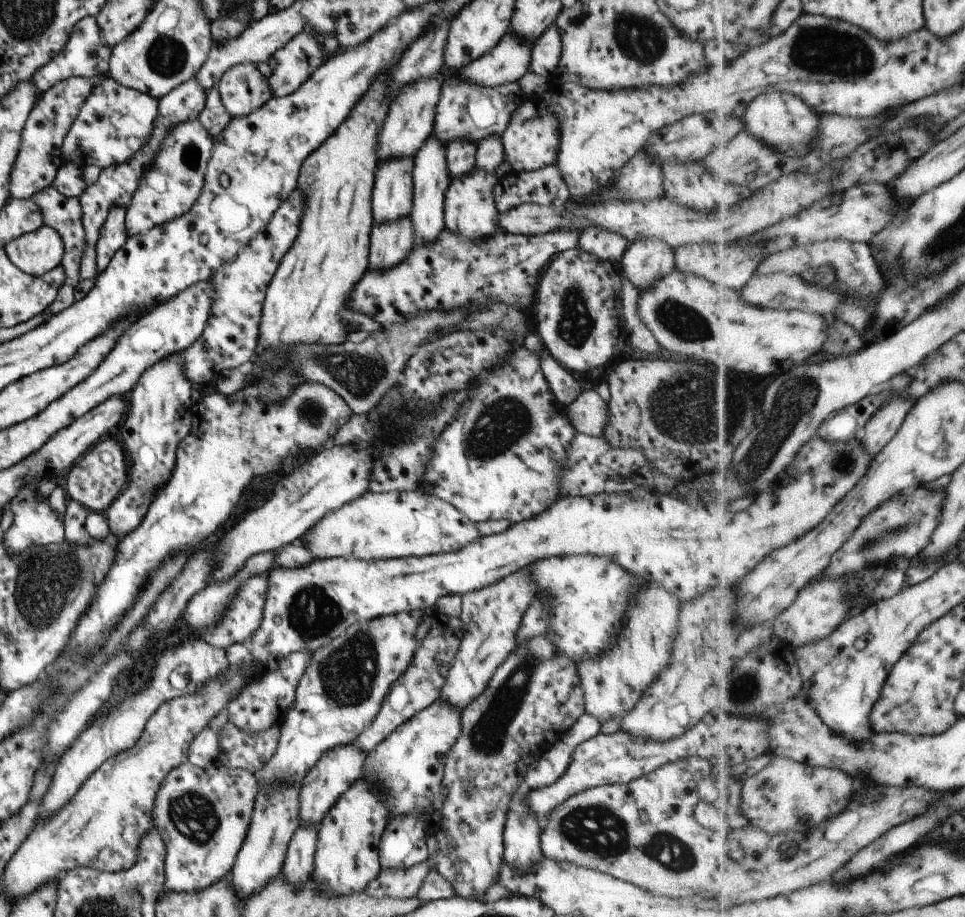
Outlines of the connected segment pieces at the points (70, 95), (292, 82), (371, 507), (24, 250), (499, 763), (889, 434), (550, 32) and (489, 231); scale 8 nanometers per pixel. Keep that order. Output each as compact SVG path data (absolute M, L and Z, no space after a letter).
M72 77L68 80L62 80L58 84L50 87L45 93L40 95L40 98L35 103L34 108L30 111L28 115L26 124L24 125L24 130L22 130L22 142L20 142L20 150L18 150L18 156L16 157L16 162L14 162L14 168L10 172L10 194L14 198L19 198L20 200L28 200L33 197L40 190L53 184L58 168L62 166L64 162L62 154L62 145L66 133L70 130L70 126L74 120L77 119L78 113L86 96L93 92L94 86L102 80L100 77L96 78L82 78L82 77Z
M313 31L294 35L284 48L276 50L268 60L272 75L267 80L273 97L293 94L314 73L314 68L324 62L324 53Z
M366 492L338 511L330 512L300 542L317 559L354 557L364 560L390 560L425 557L461 550L476 543L481 530L452 504L424 492Z
M50 226L14 238L5 244L10 262L30 276L42 276L62 262L64 243L62 237Z
M538 634L516 644L490 678L486 690L461 712L460 738L444 762L442 808L438 831L434 834L438 841L434 868L452 884L456 897L482 899L486 890L498 882L504 854L503 830L512 794L525 782L527 769L533 761L552 748L552 744L585 713L583 694L575 662L564 652L558 652L556 644L546 634Z
M898 396L890 404L886 404L882 410L869 420L867 428L863 432L862 442L866 446L868 453L876 458L878 454L885 451L904 427L906 416L914 408L914 402Z
M556 23L551 24L535 42L532 48L530 65L532 72L539 72L544 78L556 72L562 54L562 39L556 28Z
M476 168L466 177L452 179L444 198L445 228L466 241L480 241L495 236L500 231L497 222L499 211L493 194L493 187L497 182L496 174L488 175Z

